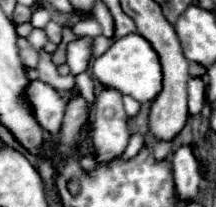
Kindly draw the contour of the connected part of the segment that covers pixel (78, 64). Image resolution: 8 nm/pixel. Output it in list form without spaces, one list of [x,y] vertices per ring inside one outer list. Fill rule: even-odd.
[[[77,37],[67,45],[67,65],[71,67],[73,75],[83,73],[87,69],[91,57],[91,45],[93,45],[91,37]]]

